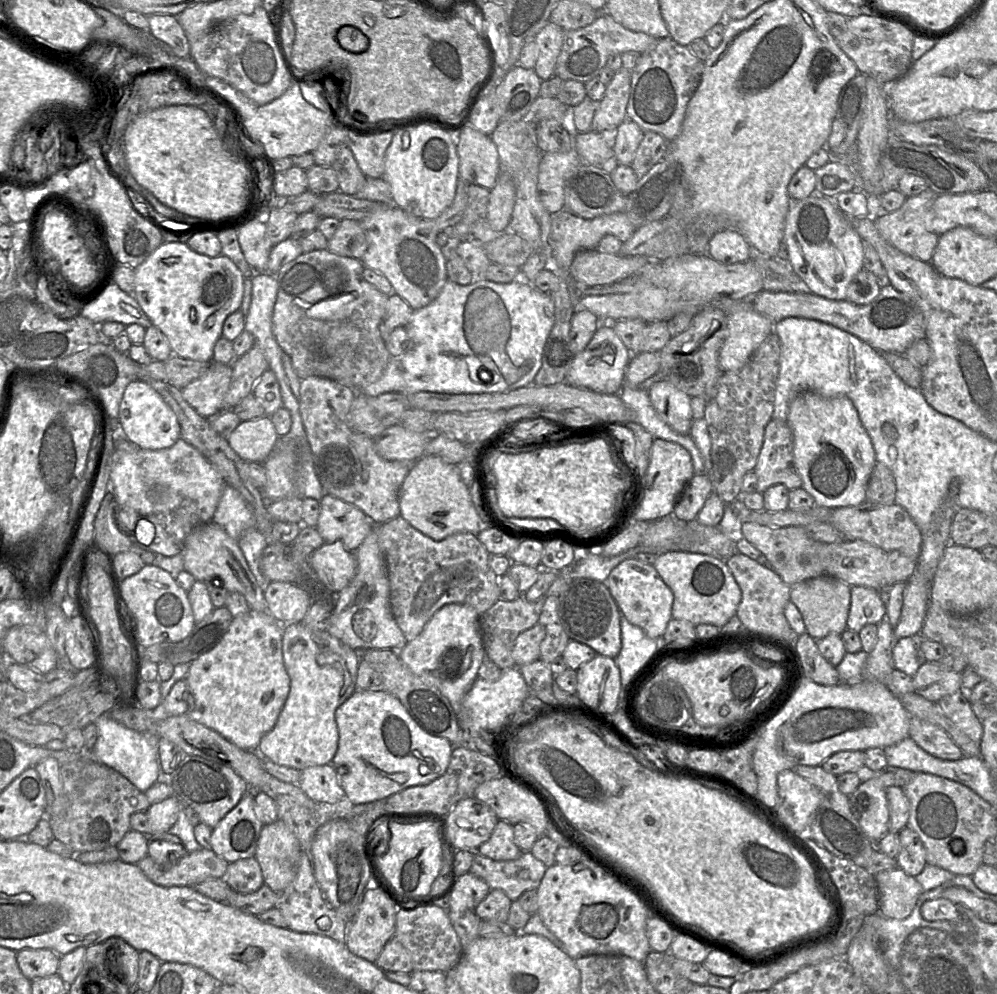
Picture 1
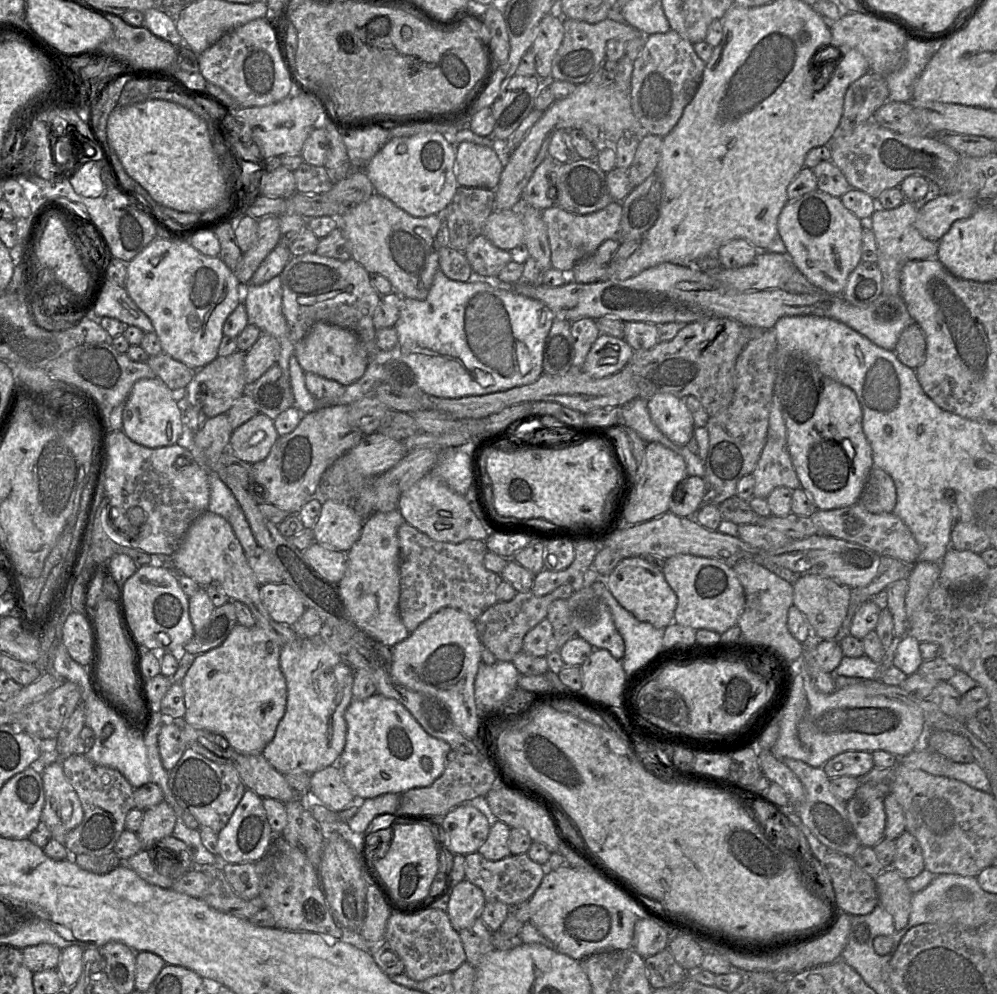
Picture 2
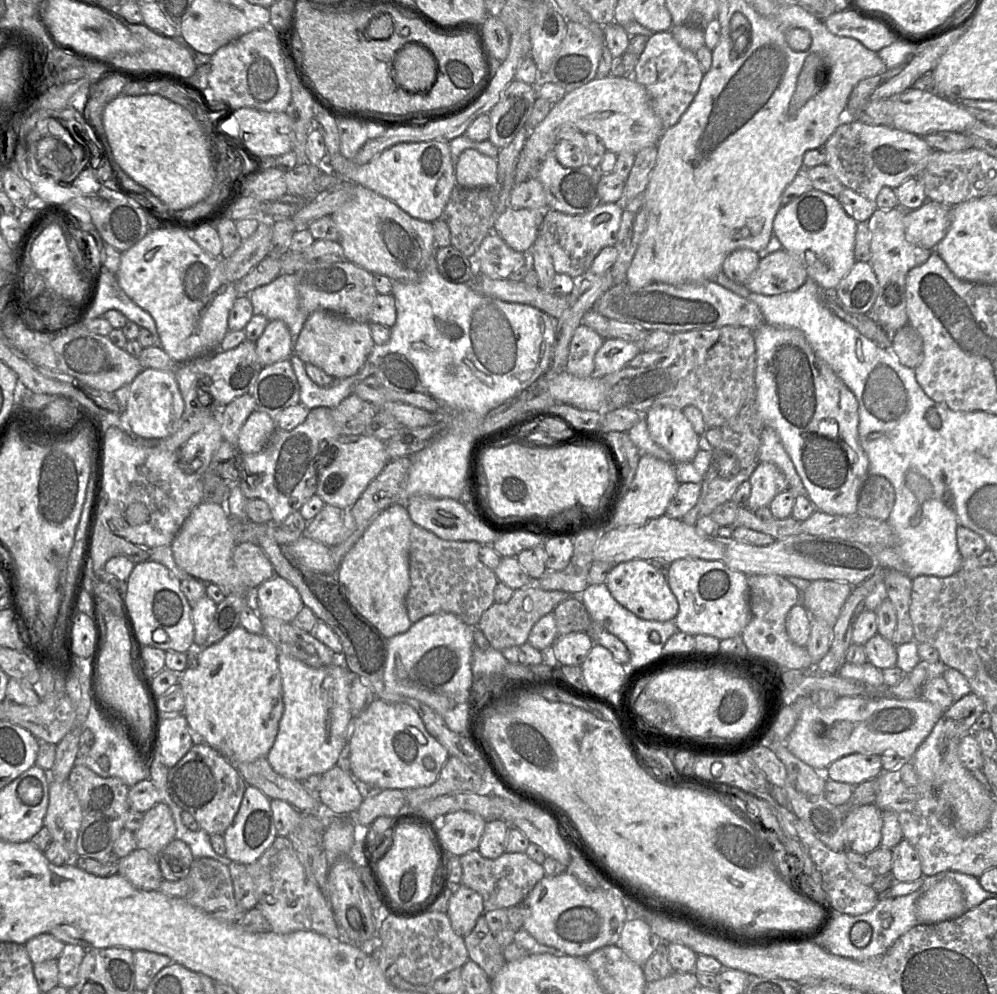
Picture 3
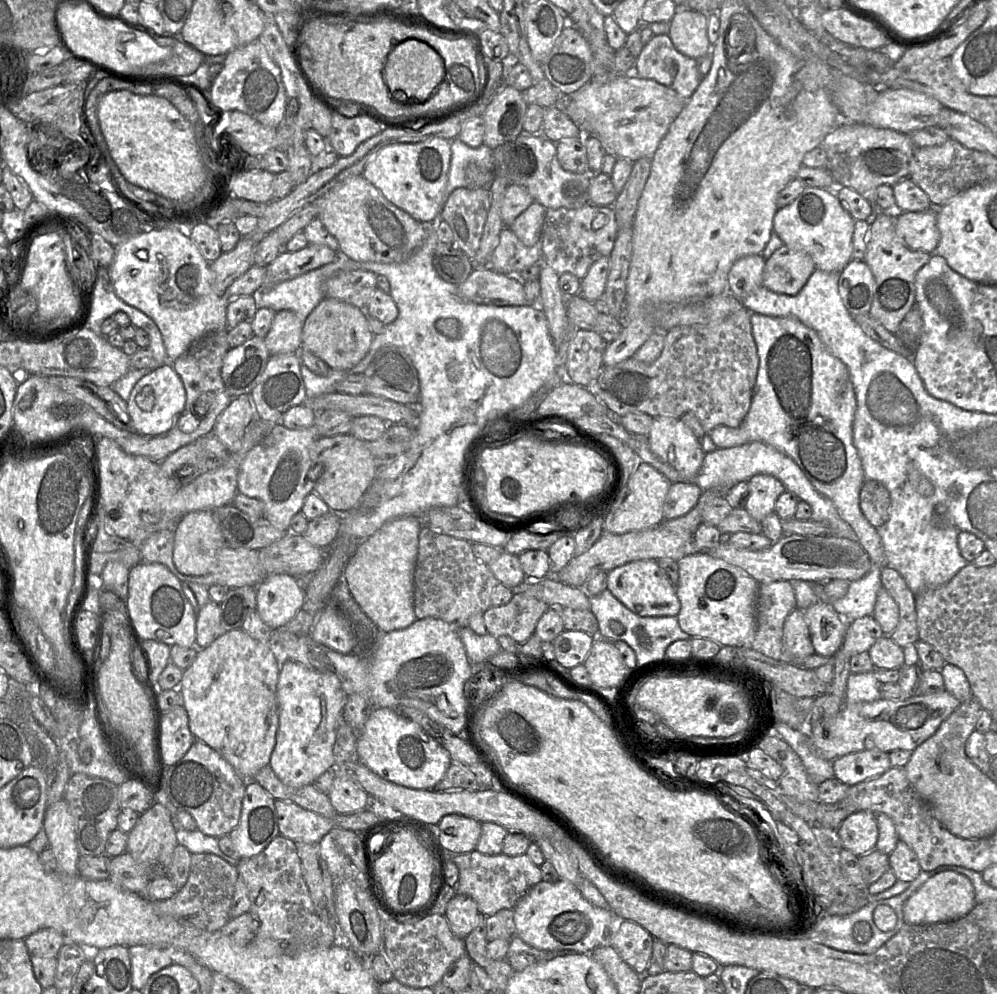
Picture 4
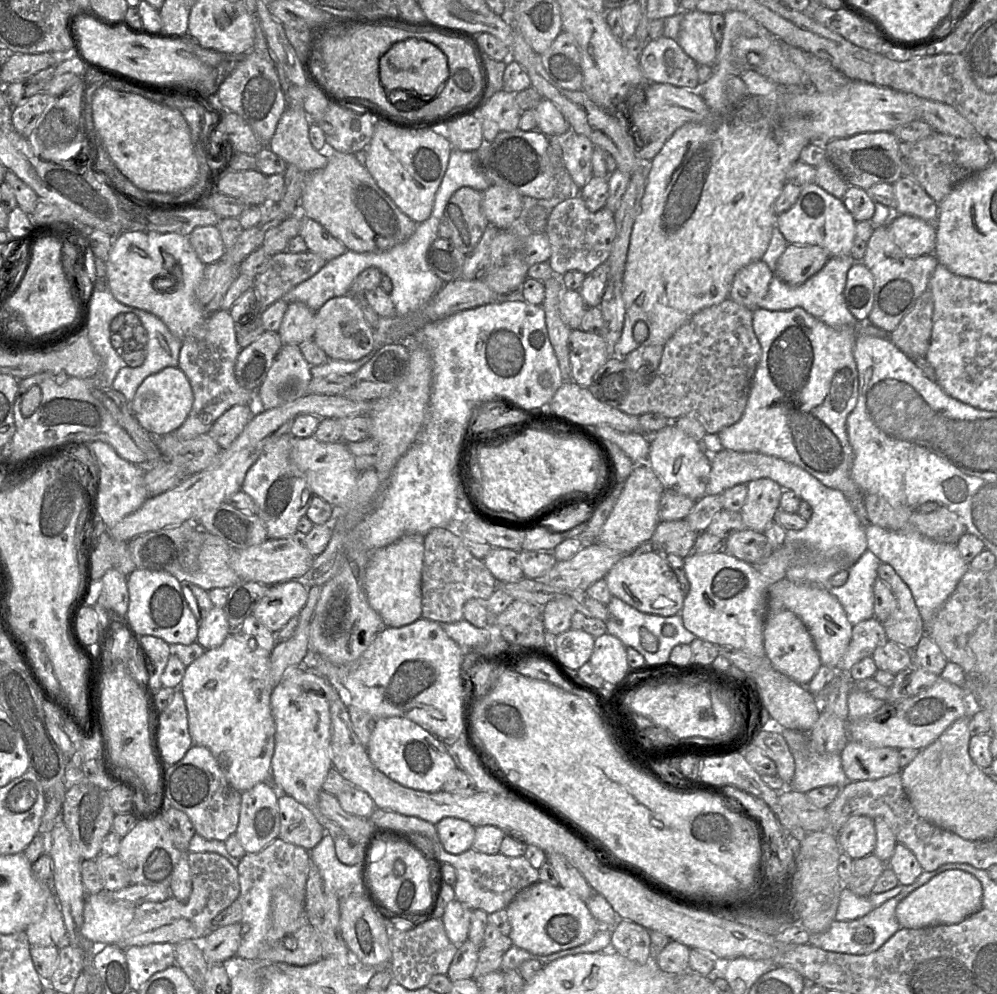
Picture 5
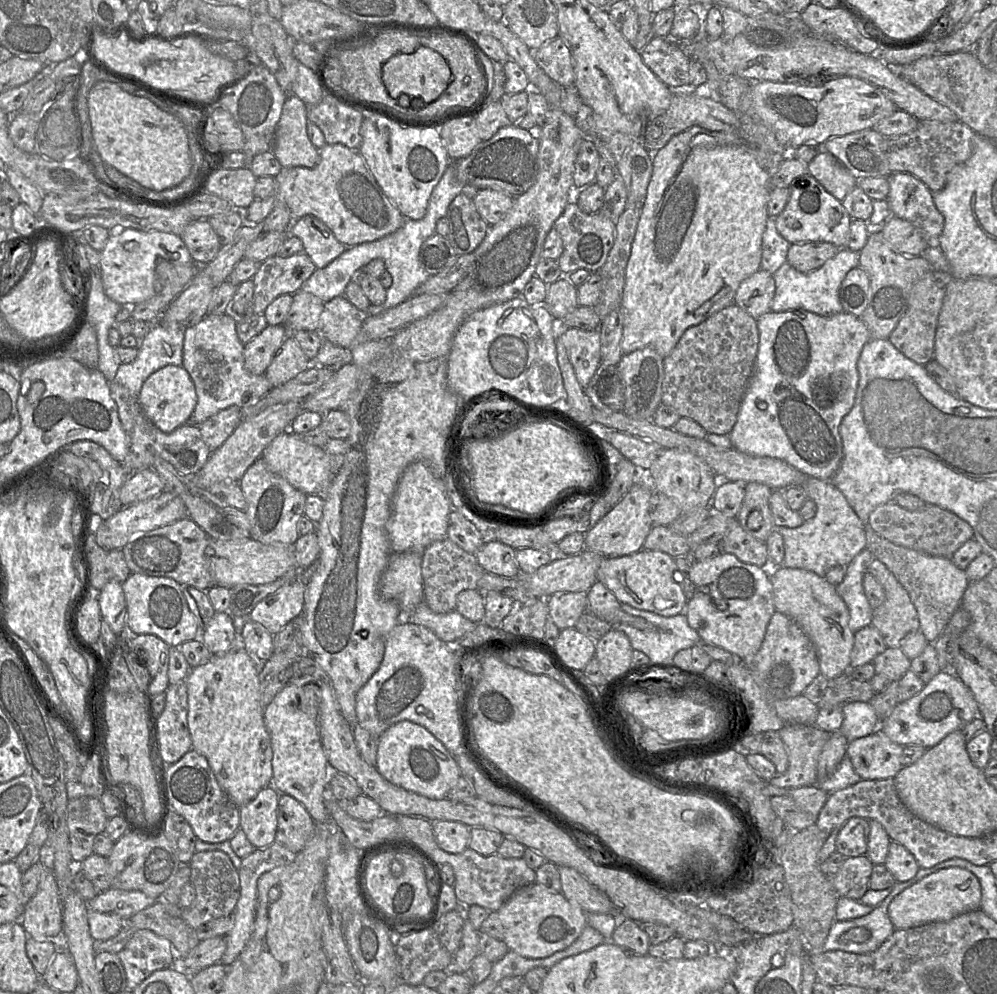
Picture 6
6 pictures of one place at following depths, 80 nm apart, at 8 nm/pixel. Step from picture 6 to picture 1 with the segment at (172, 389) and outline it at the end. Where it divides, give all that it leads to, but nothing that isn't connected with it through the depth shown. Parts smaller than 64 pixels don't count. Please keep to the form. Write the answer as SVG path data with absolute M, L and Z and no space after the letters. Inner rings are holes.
M135 380L124 391L119 422L125 438L142 449L161 450L173 446L180 439L180 425L174 411L148 383Z

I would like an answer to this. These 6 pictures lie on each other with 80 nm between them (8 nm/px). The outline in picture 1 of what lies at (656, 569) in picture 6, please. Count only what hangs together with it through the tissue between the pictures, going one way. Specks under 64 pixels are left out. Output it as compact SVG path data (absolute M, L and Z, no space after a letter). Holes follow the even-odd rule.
M636 558L626 559L610 572L605 584L617 603L621 615L631 624L641 628L649 638L661 640L672 619L674 595L654 566Z

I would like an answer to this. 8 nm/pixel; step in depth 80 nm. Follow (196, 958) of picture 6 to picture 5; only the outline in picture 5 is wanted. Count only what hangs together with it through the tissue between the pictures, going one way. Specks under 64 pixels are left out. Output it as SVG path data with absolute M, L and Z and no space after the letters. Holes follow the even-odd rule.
M234 923L209 932L200 946L209 965L223 963L236 956L242 940L241 923Z

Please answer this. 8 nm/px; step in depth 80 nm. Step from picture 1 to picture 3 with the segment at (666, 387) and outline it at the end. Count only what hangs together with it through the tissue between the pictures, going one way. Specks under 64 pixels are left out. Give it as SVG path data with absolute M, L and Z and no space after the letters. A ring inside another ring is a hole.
M650 408L644 415L652 440L664 448L675 462L692 462L699 448L699 435L678 408Z

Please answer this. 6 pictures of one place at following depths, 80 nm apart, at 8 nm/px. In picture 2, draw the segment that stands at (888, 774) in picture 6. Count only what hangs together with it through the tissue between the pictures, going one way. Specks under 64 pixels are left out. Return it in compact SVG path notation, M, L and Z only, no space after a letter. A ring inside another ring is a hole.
M846 751L829 759L822 768L830 779L840 776L861 778L874 768L874 761L870 752Z

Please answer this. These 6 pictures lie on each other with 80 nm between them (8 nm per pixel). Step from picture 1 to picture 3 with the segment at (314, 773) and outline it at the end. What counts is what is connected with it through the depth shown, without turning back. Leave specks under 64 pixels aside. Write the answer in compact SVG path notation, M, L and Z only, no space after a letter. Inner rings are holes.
M334 766L321 775L317 799L331 814L354 814L363 799L375 792L353 778L350 771Z

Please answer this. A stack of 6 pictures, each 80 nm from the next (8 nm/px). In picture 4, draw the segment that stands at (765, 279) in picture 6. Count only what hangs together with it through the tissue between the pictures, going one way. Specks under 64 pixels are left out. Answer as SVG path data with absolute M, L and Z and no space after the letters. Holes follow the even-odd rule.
M749 255L738 259L728 273L728 292L739 300L762 287L765 259Z

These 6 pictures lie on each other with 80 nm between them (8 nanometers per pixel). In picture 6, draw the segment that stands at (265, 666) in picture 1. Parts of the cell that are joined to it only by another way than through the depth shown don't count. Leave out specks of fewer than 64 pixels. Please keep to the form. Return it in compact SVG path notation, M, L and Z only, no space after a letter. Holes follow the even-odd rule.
M236 647L230 649L229 651L223 654L212 654L212 656L206 663L191 668L185 680L188 693L187 721L192 740L192 749L194 749L207 759L219 786L228 795L230 800L233 803L235 803L238 807L244 806L245 804L253 800L260 792L260 790L267 787L269 785L269 782L272 780L272 746L270 735L264 723L265 707L262 706L260 696L259 673L260 673L260 664L262 663L264 662L258 662L252 655L246 652L243 648Z

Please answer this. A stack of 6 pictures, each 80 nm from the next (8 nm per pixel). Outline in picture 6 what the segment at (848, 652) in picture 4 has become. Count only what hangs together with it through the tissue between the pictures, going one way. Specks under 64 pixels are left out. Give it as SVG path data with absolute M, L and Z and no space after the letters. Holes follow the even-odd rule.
M871 624L861 628L853 634L854 642L850 654L850 668L864 665L866 663L873 663L874 658L881 654L887 646L879 631Z

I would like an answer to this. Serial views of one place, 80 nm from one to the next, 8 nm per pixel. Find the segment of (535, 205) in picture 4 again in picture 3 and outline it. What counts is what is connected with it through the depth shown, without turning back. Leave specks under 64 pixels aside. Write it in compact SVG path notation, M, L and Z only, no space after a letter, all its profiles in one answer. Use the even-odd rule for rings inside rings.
M507 208L493 223L492 232L513 250L529 253L537 236L544 211L541 209Z

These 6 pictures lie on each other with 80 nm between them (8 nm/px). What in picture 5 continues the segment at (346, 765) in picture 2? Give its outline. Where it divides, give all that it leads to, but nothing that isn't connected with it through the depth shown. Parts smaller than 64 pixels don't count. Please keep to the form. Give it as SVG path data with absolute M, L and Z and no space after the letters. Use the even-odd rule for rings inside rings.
M405 717L377 719L366 750L373 765L388 778L424 792L441 790L446 776L456 768L444 742Z

